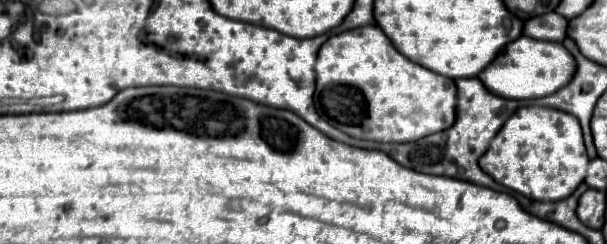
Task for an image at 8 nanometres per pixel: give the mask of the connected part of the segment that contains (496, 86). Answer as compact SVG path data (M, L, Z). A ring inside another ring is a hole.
M518 37L494 61L478 75L478 79L490 89L490 93L498 93L498 97L506 99L538 99L550 93L556 93L570 81L574 75L574 57L562 47L562 43L536 41L530 37Z

